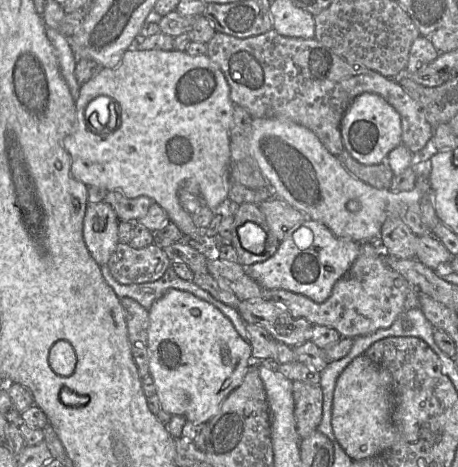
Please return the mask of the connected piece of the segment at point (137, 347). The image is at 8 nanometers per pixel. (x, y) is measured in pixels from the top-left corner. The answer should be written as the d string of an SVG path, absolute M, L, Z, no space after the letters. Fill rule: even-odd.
M130 297L121 298L120 303L124 310L132 355L138 367L138 373L143 378L150 375L148 361L149 310Z

